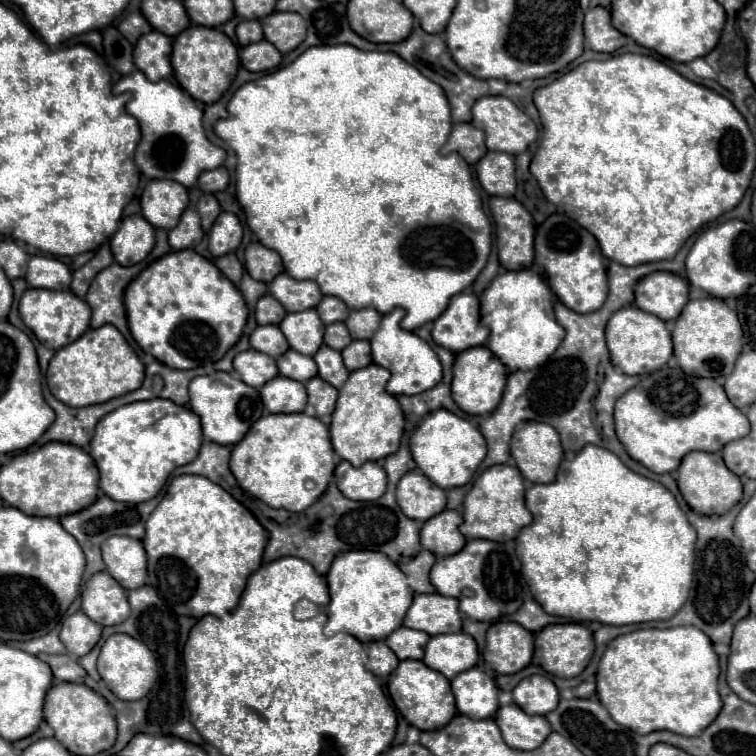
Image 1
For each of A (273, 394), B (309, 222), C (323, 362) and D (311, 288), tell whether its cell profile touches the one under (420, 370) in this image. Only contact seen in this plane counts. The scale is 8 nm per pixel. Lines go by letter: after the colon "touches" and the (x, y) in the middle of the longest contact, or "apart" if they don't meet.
A: apart
B: touches (401, 319)
C: apart
D: apart

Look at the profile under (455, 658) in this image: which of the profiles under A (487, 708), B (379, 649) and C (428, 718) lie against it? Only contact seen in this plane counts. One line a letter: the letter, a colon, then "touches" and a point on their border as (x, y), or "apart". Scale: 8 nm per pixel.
A: touches (464, 670)
B: apart
C: touches (435, 670)

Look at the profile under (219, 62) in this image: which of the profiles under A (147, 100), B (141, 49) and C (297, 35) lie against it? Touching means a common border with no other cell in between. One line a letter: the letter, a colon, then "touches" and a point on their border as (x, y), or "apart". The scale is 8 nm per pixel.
A: touches (188, 92)
B: touches (170, 57)
C: apart

